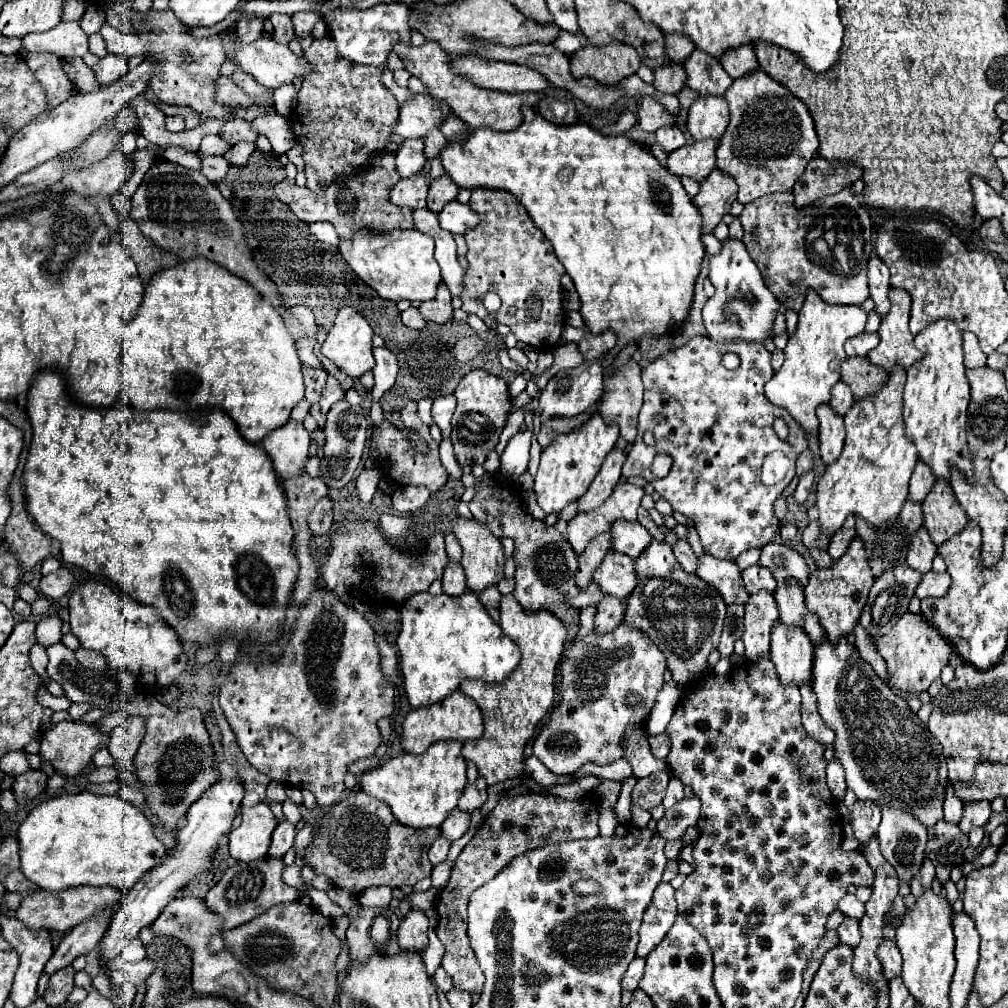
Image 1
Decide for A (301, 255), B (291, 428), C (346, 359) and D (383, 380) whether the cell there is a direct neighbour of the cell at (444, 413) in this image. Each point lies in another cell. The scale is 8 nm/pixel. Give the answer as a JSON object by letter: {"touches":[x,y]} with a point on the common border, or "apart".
{"A":{"touches":[442,395]},"B":"apart","C":"apart","D":"apart"}

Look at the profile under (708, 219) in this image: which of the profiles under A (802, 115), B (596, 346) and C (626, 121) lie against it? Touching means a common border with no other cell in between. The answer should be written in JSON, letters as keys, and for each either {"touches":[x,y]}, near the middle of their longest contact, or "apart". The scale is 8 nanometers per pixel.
{"A":{"touches":[733,179]},"B":"apart","C":"apart"}

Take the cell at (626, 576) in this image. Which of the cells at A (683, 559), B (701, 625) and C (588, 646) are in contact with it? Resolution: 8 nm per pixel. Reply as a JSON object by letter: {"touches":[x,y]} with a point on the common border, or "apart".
{"A":"apart","B":{"touches":[635,578]},"C":"apart"}

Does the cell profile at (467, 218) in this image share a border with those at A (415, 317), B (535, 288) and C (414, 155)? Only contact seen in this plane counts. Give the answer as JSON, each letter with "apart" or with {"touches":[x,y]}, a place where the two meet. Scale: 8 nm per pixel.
{"A":"apart","B":{"touches":[477,217]},"C":"apart"}

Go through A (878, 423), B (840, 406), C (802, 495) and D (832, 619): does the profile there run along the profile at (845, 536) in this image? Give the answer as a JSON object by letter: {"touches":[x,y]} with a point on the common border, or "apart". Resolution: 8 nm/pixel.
{"A":{"touches":[843,523]},"B":"apart","C":"apart","D":{"touches":[845,550]}}

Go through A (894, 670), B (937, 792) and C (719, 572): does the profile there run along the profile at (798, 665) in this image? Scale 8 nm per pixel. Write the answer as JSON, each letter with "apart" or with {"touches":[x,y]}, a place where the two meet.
{"A":"apart","B":{"touches":[812,663]},"C":"apart"}

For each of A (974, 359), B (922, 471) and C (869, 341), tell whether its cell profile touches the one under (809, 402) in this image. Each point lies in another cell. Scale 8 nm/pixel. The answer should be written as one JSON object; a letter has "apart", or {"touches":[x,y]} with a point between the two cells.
{"A":"apart","B":"apart","C":{"touches":[848,339]}}

